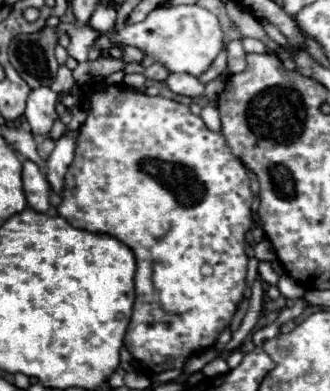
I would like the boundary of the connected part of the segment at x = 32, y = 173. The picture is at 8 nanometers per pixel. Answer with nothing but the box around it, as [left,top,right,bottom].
[22,161,50,213]

